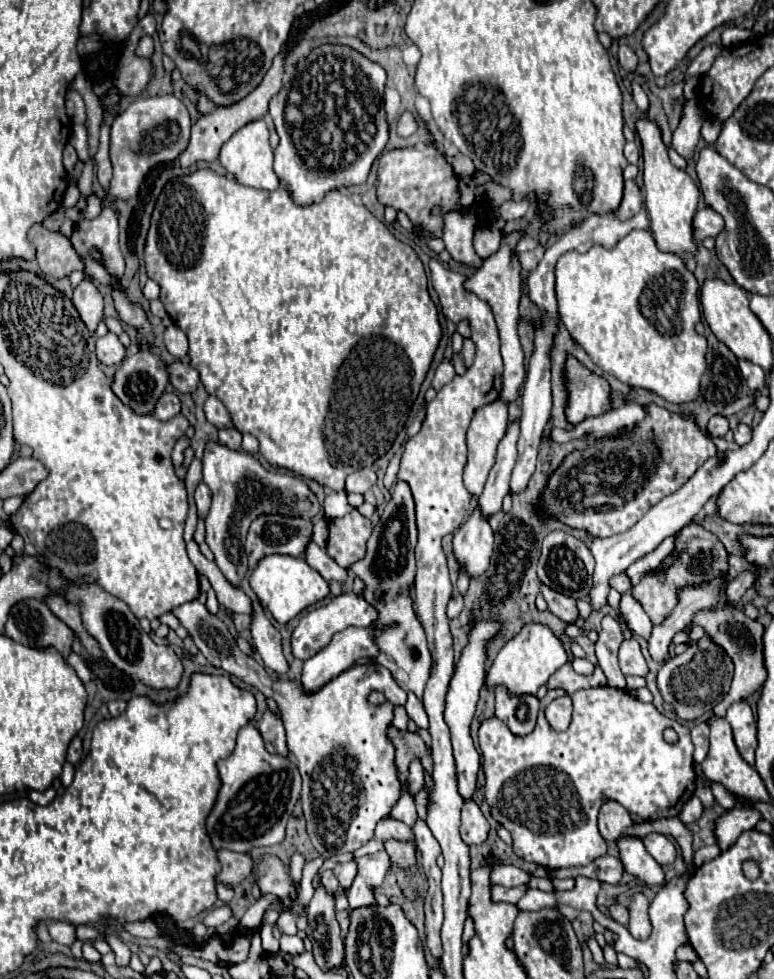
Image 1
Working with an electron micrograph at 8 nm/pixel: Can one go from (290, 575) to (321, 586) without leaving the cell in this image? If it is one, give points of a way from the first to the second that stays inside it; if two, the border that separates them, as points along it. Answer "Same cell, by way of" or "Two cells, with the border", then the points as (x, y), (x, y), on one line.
Same cell, by way of (318, 581)

